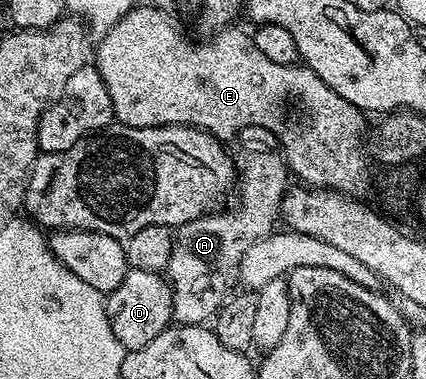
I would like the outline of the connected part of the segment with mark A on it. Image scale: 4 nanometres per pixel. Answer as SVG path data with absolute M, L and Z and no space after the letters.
M256 151L239 160L240 200L233 211L220 209L215 213L199 215L194 221L182 224L175 232L172 252L168 254L166 278L172 285L172 318L177 324L207 324L229 298L228 286L237 278L242 253L246 253L254 241L271 235L277 226L279 204L289 188L290 172L283 154L275 154Z

